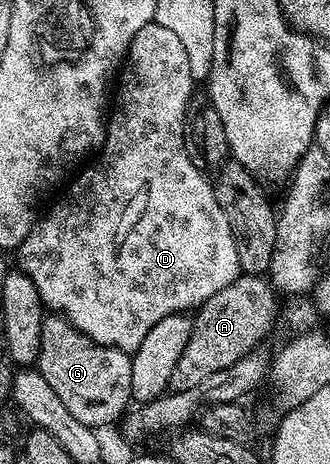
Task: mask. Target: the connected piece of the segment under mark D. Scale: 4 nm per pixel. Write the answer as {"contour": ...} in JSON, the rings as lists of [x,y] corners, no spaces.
{"contour":[[[152,21],[149,25],[145,25],[137,33],[137,37],[133,37],[127,50],[126,60],[118,72],[117,86],[113,91],[113,106],[110,108],[107,121],[107,140],[94,160],[96,163],[92,162],[90,165],[84,166],[70,180],[71,188],[52,205],[51,212],[44,219],[42,216],[36,222],[29,237],[25,237],[25,241],[17,248],[18,270],[25,272],[33,281],[33,285],[37,285],[37,293],[41,293],[44,308],[68,319],[72,327],[76,327],[78,331],[85,333],[93,341],[106,347],[115,347],[118,351],[134,353],[137,345],[141,345],[141,341],[145,341],[145,333],[149,333],[149,329],[153,329],[153,325],[157,325],[157,321],[161,321],[161,317],[194,312],[202,307],[205,301],[209,301],[209,297],[213,297],[213,293],[221,293],[221,289],[225,289],[225,285],[233,285],[233,281],[238,279],[241,274],[233,229],[229,229],[229,217],[225,217],[225,213],[217,201],[212,180],[200,171],[197,165],[193,165],[193,161],[185,149],[183,133],[187,125],[187,112],[193,103],[191,90],[194,87],[197,87],[197,80],[189,73],[189,57],[178,37],[160,23]]]}

